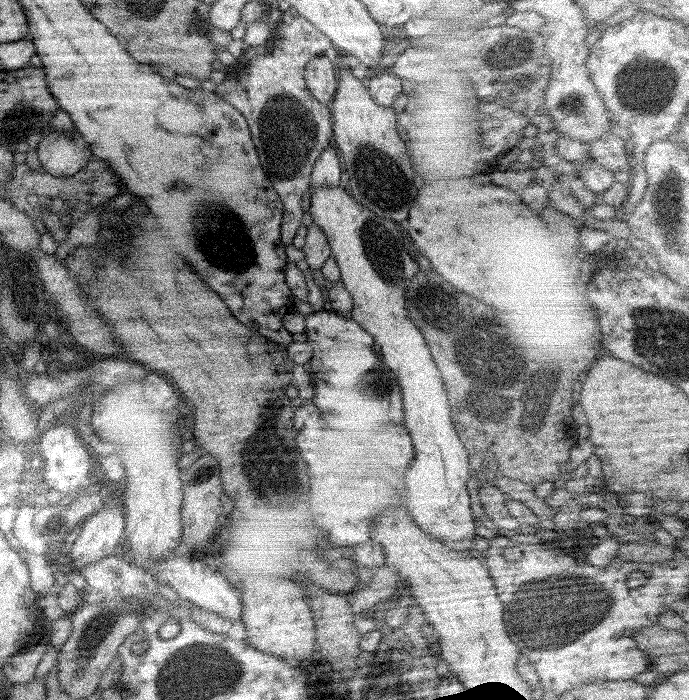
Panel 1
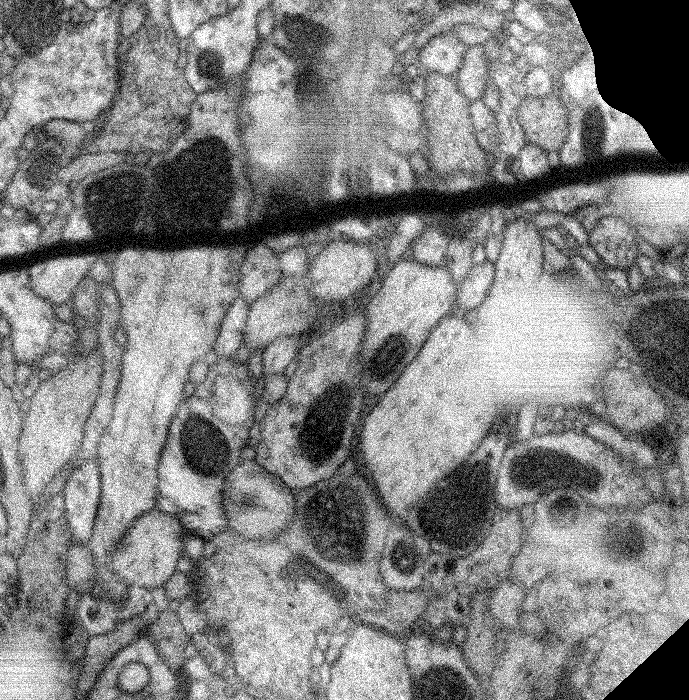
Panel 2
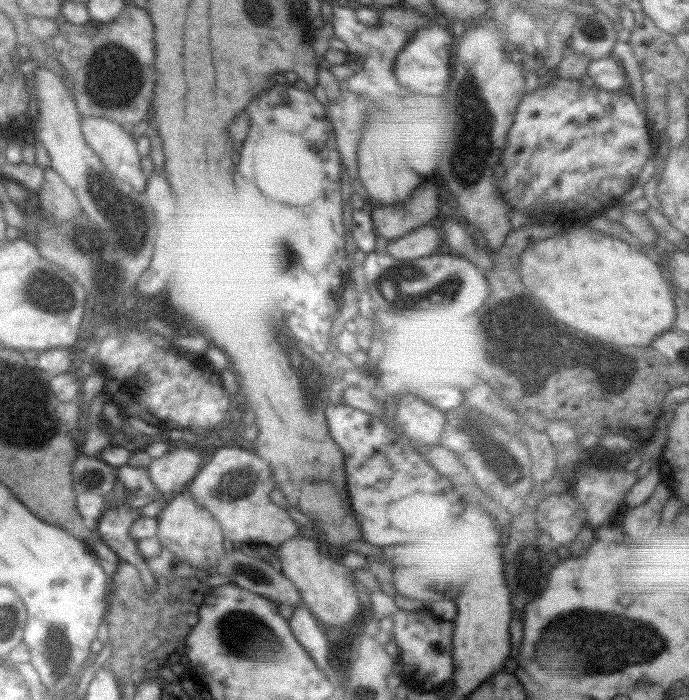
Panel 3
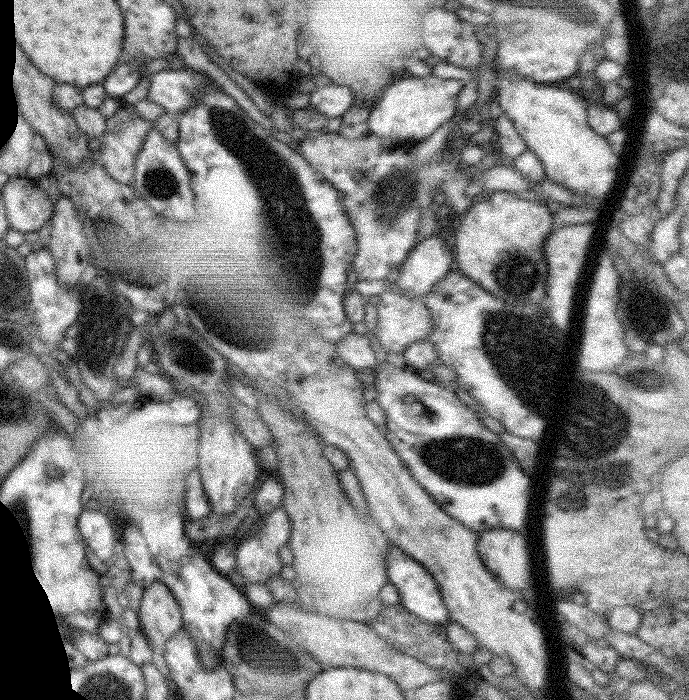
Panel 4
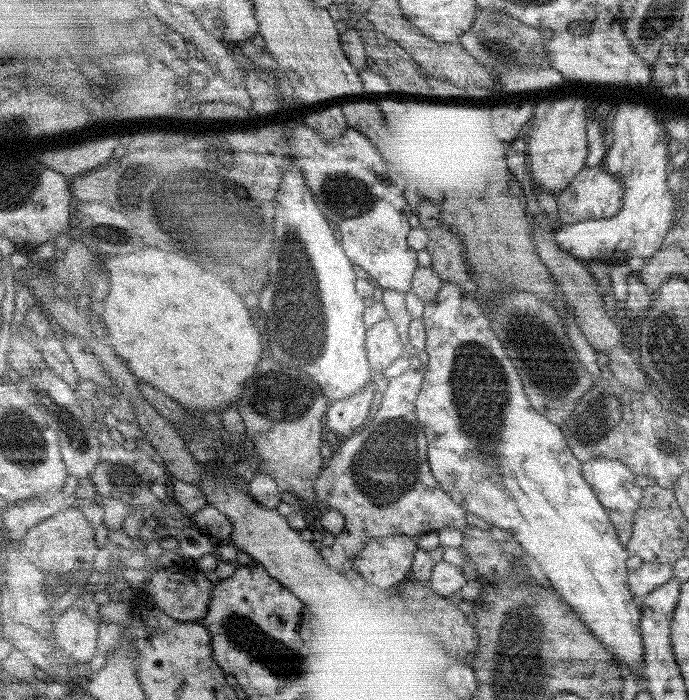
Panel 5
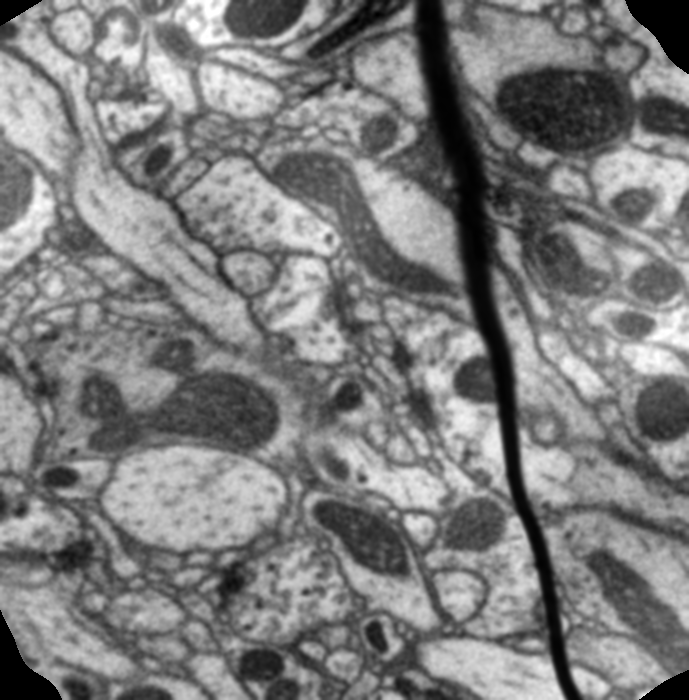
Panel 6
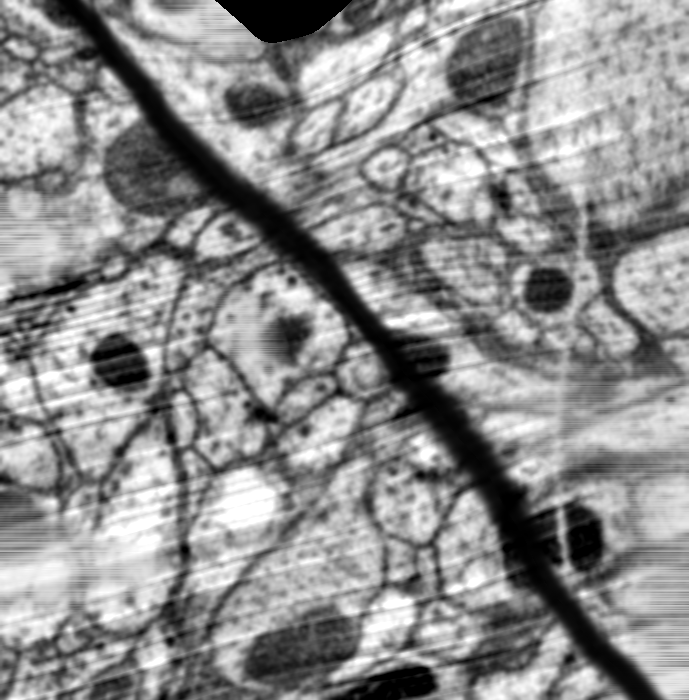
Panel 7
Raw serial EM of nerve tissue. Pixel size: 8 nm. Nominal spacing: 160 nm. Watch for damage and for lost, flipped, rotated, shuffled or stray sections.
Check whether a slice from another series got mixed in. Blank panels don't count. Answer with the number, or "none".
7

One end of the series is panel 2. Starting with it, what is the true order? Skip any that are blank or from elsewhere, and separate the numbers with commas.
2, 4, 5, 1, 6, 3

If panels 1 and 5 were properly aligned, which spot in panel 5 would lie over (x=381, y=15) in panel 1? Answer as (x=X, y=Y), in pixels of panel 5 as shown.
(x=260, y=580)

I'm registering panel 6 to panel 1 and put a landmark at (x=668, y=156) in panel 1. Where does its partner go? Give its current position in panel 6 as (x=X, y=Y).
(x=79, y=655)

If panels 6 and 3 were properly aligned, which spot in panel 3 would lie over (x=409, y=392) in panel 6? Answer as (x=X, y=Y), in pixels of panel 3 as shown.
(x=343, y=272)

